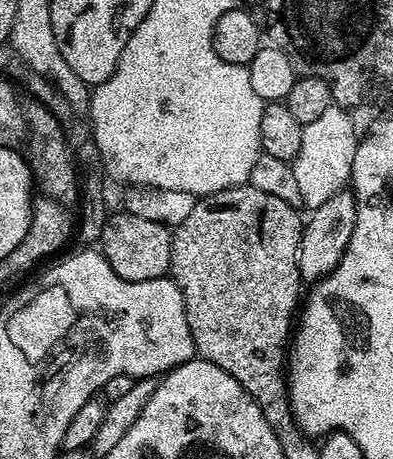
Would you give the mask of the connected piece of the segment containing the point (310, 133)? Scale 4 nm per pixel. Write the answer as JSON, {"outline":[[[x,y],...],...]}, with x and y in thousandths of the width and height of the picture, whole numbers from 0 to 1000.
{"outline":[[[850,227],[804,261],[771,275],[768,316],[758,340],[738,357],[738,370],[748,405],[781,451],[776,455],[796,458],[830,444],[850,425],[868,420],[893,390],[916,296],[906,292],[906,275],[888,248],[883,237]]]}

